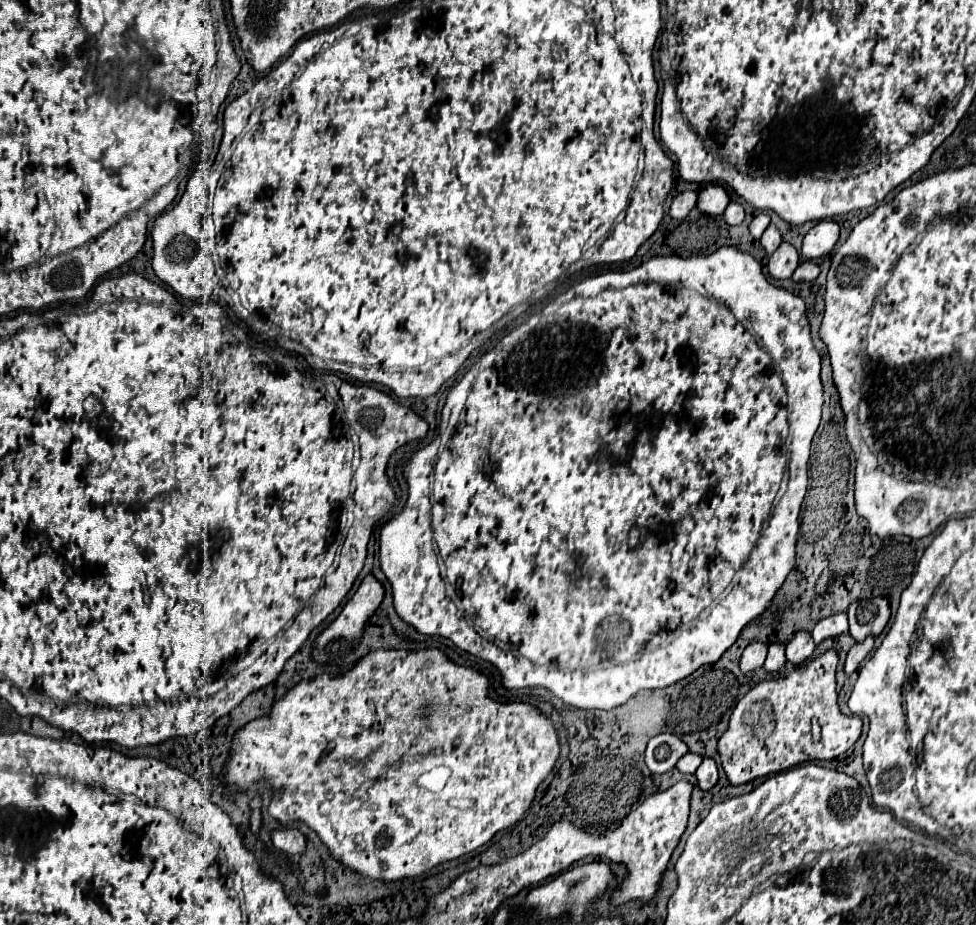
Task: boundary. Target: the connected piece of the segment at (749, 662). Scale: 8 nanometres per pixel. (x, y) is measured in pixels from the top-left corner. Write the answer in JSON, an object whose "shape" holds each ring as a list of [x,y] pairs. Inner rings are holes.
{"shape":[[[750,643],[750,645],[744,649],[744,653],[742,653],[740,669],[742,669],[744,673],[754,671],[754,669],[760,669],[760,667],[764,665],[766,651],[768,651],[768,645],[766,645],[766,643]]]}

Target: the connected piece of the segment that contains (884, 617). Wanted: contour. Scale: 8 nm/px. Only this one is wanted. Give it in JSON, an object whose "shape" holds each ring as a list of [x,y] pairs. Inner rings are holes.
{"shape":[[[874,597],[854,601],[848,607],[850,635],[856,641],[864,641],[868,635],[880,635],[890,619],[890,603],[886,597]]]}

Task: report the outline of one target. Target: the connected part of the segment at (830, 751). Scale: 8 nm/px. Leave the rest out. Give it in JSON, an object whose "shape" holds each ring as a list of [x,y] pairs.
{"shape":[[[832,647],[802,667],[788,671],[782,677],[772,677],[756,683],[734,707],[726,733],[718,739],[718,755],[722,759],[722,769],[730,785],[742,785],[756,777],[774,775],[786,771],[794,765],[812,761],[812,759],[834,759],[848,751],[862,735],[862,719],[846,717],[838,709],[836,693],[836,665],[838,651]]]}

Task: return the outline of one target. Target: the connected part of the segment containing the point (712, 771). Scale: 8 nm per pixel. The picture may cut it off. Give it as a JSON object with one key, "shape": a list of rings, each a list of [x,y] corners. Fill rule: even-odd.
{"shape":[[[706,757],[706,759],[702,761],[702,765],[696,769],[694,775],[696,775],[696,779],[698,779],[698,787],[700,787],[702,791],[712,789],[712,787],[716,785],[716,781],[718,781],[718,767],[716,767],[714,759]]]}

